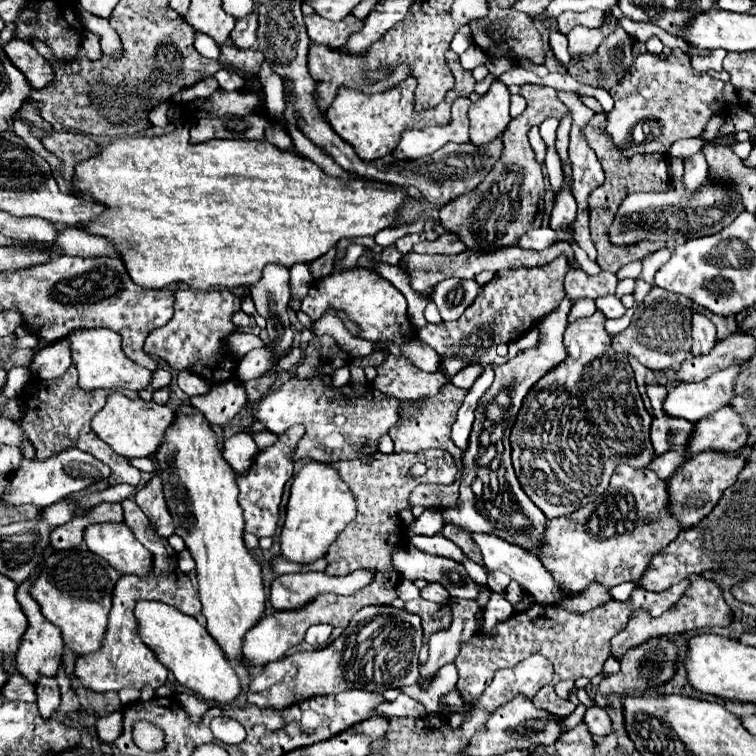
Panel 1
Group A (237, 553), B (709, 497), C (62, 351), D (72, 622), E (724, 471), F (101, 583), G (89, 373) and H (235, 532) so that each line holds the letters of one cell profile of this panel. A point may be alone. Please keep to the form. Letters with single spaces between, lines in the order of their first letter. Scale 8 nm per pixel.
A H
B E
C
D F
G

